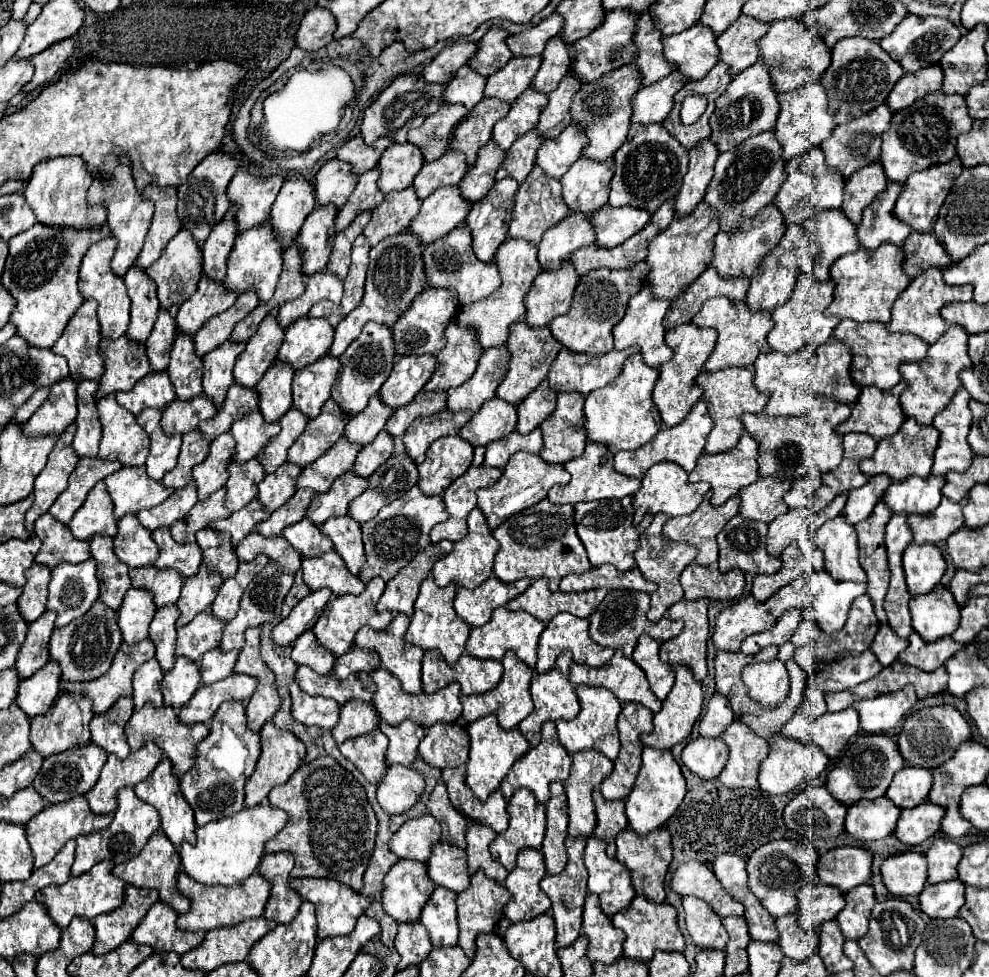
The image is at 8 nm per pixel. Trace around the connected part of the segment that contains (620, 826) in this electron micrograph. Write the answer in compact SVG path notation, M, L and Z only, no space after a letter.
M593 792L595 812L597 812L597 826L593 830L593 838L607 842L607 856L615 858L615 836L625 830L627 818L623 812L623 800L603 800L601 792Z

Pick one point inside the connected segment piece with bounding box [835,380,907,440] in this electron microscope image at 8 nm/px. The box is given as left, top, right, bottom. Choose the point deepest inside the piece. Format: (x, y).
(876, 413)

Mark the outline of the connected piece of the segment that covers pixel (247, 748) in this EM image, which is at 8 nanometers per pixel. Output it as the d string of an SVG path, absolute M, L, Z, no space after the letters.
M223 702L221 708L217 708L217 712L213 714L211 726L209 726L209 734L197 744L197 752L195 752L195 762L193 768L187 770L181 776L181 792L185 796L185 800L189 802L189 806L195 812L195 824L197 826L205 826L213 820L225 818L225 816L233 816L243 808L243 784L245 780L253 774L257 758L261 754L261 744L259 744L259 734L251 732L247 728L245 722L245 704L243 702Z

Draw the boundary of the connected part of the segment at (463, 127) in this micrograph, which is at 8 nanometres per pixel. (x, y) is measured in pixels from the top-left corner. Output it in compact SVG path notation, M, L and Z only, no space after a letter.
M483 98L475 110L453 130L449 148L463 152L467 156L467 166L473 166L477 160L477 152L491 140L491 130L497 120L505 118L509 112L509 104L495 98Z

